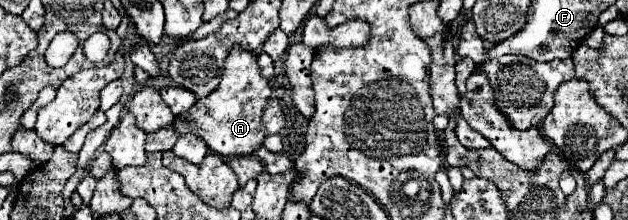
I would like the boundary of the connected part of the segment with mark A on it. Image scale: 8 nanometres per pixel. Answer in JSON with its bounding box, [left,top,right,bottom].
[175,50,271,156]

